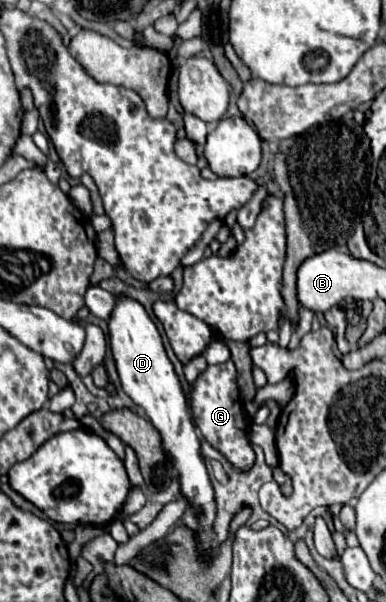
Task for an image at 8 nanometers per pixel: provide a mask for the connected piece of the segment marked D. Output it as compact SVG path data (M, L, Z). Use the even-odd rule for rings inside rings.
M116 296L116 306L108 318L108 336L110 336L110 350L120 374L120 382L124 392L134 400L138 408L142 408L156 430L162 434L162 444L166 454L176 462L176 470L180 474L180 486L182 492L194 502L196 508L200 508L200 522L202 530L198 532L198 542L202 554L210 552L210 546L214 542L214 534L210 532L210 526L216 516L214 506L214 490L206 472L204 458L200 454L200 442L198 432L188 416L186 398L180 386L180 380L166 356L162 338L158 334L156 324L150 320L144 306L130 298L130 296Z

